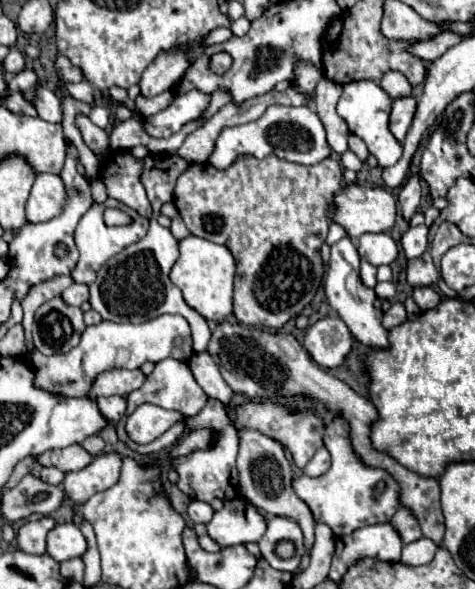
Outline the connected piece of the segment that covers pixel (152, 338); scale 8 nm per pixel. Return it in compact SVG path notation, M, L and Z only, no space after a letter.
M160 315L156 319L144 323L112 323L102 321L98 325L90 325L84 329L80 343L62 355L42 355L36 347L30 349L30 365L34 371L36 389L44 389L48 393L56 393L62 397L88 397L94 379L114 367L120 369L138 369L142 363L152 361L158 363L166 357L174 357L178 361L188 361L192 357L192 339L190 325L180 315Z

